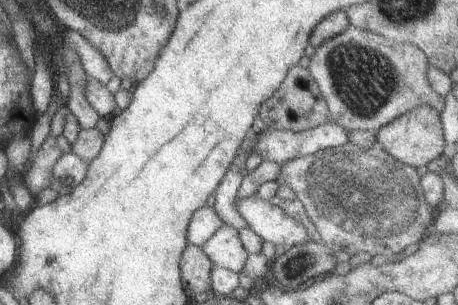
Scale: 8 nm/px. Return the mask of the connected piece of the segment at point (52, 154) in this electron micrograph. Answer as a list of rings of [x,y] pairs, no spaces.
[[[48,135],[43,144],[36,150],[36,156],[32,160],[30,170],[21,176],[21,182],[29,189],[33,197],[50,186],[53,166],[64,153],[58,146],[57,140]]]

